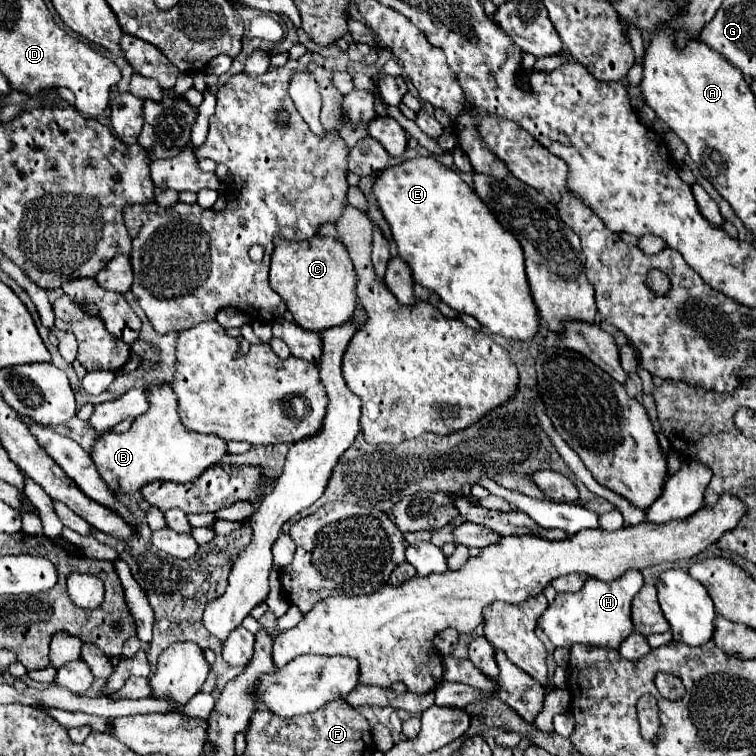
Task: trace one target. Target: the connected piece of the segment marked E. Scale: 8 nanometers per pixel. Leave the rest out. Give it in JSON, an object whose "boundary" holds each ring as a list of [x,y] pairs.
{"boundary":[[[432,156],[412,158],[382,170],[374,180],[372,196],[376,198],[376,204],[392,230],[398,256],[410,266],[414,282],[436,292],[442,302],[446,302],[456,312],[474,316],[492,334],[514,340],[534,338],[538,332],[538,312],[524,274],[522,246],[496,222],[488,206],[484,206],[476,192],[458,176],[458,172]]]}

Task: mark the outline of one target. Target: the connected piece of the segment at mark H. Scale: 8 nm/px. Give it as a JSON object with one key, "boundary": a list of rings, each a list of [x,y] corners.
{"boundary":[[[628,570],[614,582],[602,582],[588,578],[586,586],[576,594],[556,594],[556,600],[540,618],[540,626],[548,634],[554,646],[570,648],[578,642],[590,642],[594,646],[604,646],[616,650],[618,644],[634,632],[630,620],[630,602],[644,586],[644,576],[638,570]]]}

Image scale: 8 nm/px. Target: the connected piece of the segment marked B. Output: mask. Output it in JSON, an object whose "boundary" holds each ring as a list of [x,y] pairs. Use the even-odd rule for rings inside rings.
{"boundary":[[[168,382],[164,384],[152,384],[150,386],[150,408],[146,414],[138,416],[132,426],[122,432],[106,432],[102,436],[96,438],[90,458],[100,474],[100,478],[104,478],[104,482],[108,484],[108,490],[112,490],[112,494],[136,494],[140,492],[148,482],[154,480],[176,480],[176,482],[192,482],[196,480],[206,468],[214,466],[224,454],[226,454],[226,442],[218,436],[208,436],[208,434],[198,434],[198,432],[188,432],[182,424],[180,424],[180,416],[176,410],[176,396],[170,388]]]}

